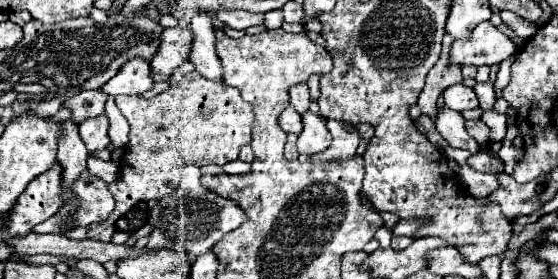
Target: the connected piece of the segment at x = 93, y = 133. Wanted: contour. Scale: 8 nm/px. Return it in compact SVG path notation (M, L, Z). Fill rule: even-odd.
M105 115L93 117L93 119L85 119L79 125L79 135L83 139L83 143L87 145L89 153L101 151L109 145L109 137L107 137L107 129L109 129L109 121Z

